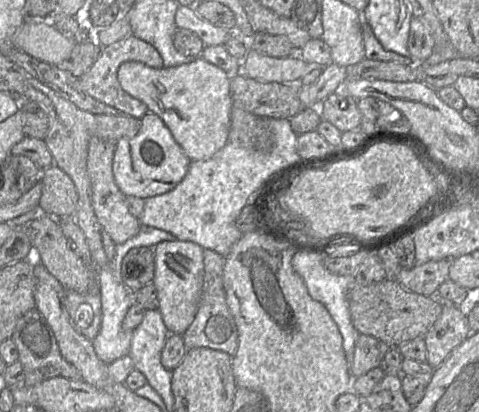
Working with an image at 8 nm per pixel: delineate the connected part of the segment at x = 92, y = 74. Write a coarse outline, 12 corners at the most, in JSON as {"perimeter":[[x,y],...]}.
{"perimeter":[[134,35],[104,47],[79,77],[96,100],[130,117],[149,112],[126,93],[117,78],[120,65],[140,62],[157,69],[163,59]]}

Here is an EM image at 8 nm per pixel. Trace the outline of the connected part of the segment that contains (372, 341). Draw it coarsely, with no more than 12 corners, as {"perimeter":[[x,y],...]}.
{"perimeter":[[360,334],[352,376],[379,367],[391,346]]}

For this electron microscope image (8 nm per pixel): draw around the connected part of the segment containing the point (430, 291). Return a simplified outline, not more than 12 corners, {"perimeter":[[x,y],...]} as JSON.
{"perimeter":[[452,260],[400,267],[397,281],[409,291],[435,296],[449,280]]}

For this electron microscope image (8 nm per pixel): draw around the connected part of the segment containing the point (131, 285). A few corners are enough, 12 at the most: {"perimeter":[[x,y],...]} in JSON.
{"perimeter":[[155,248],[131,249],[121,279],[136,293],[155,276]]}

